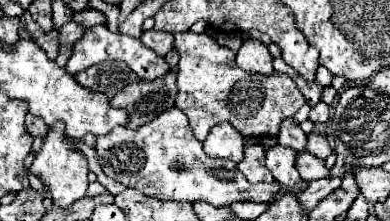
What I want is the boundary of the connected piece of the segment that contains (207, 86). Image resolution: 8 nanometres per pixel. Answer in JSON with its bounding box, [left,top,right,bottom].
[174,33,306,141]

